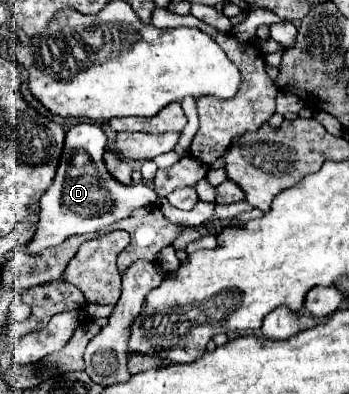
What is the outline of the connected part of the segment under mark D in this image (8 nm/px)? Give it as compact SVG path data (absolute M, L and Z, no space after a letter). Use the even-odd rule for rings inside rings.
M77 123L67 131L57 175L41 197L41 219L33 241L27 245L29 253L39 253L41 249L61 245L61 241L71 235L99 231L119 219L129 217L133 209L153 205L157 201L157 193L145 183L121 185L109 177L103 163L105 147L107 139L97 123Z

